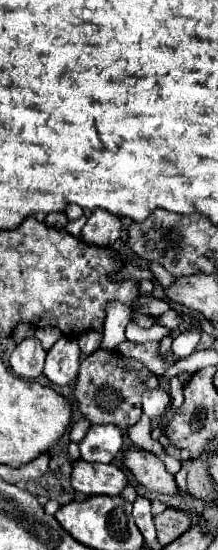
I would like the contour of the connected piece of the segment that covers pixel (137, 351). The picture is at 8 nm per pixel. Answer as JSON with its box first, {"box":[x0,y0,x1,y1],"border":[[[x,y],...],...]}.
{"box":[118,341,178,377],"border":[[[124,341],[122,345],[118,345],[118,351],[126,357],[134,357],[138,361],[142,361],[154,375],[162,377],[162,373],[178,361],[176,355],[168,355],[166,359],[158,357],[158,343],[132,343],[132,341]]]}

